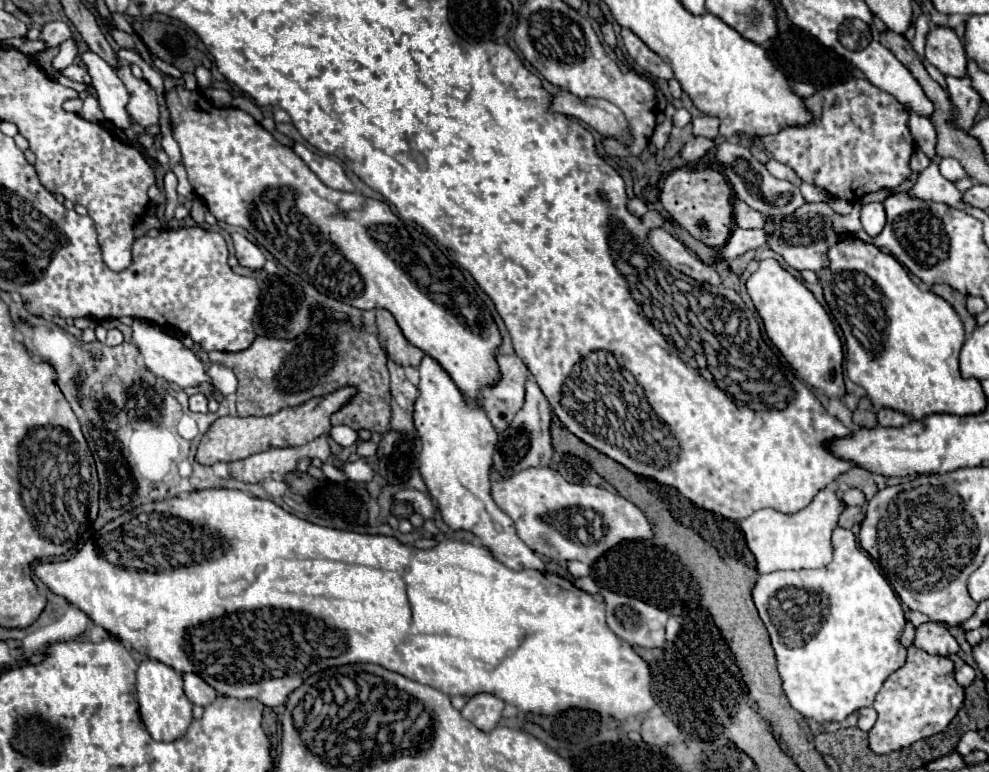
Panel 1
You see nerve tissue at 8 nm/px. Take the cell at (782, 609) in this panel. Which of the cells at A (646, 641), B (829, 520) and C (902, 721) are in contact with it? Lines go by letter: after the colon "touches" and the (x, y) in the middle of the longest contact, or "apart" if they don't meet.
A: apart
B: touches (813, 568)
C: touches (889, 675)

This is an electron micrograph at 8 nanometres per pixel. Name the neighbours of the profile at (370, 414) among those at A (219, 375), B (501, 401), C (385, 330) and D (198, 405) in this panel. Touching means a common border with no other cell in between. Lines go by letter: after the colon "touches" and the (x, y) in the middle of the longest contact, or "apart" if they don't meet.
A: touches (231, 371)
B: apart
C: touches (381, 344)
D: apart

